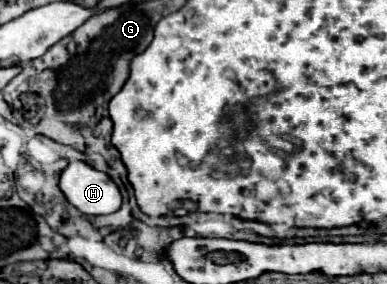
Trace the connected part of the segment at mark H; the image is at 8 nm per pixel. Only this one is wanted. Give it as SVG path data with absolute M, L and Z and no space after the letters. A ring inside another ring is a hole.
M70 162L60 174L60 190L82 214L112 214L120 208L122 196L108 174L94 170L86 162Z

